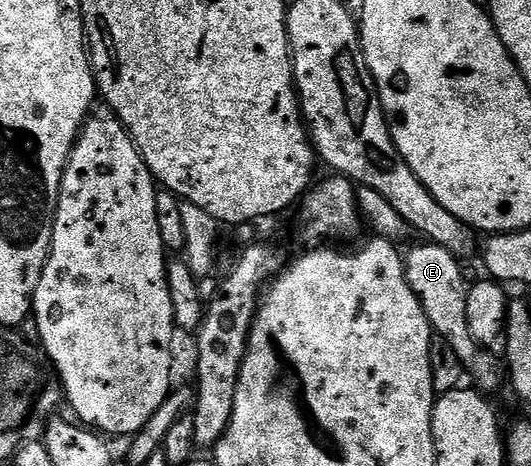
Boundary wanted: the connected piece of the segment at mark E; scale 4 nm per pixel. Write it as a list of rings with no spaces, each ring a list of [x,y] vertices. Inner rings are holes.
[[[418,242],[414,249],[404,256],[406,265],[406,281],[416,294],[424,314],[428,318],[433,335],[437,339],[448,342],[452,350],[456,350],[456,358],[460,358],[463,369],[474,375],[473,383],[483,393],[491,394],[504,384],[504,372],[500,367],[500,360],[493,356],[493,351],[487,350],[483,345],[477,344],[472,338],[472,330],[468,330],[468,279],[462,273],[459,257],[453,256],[438,244]]]

